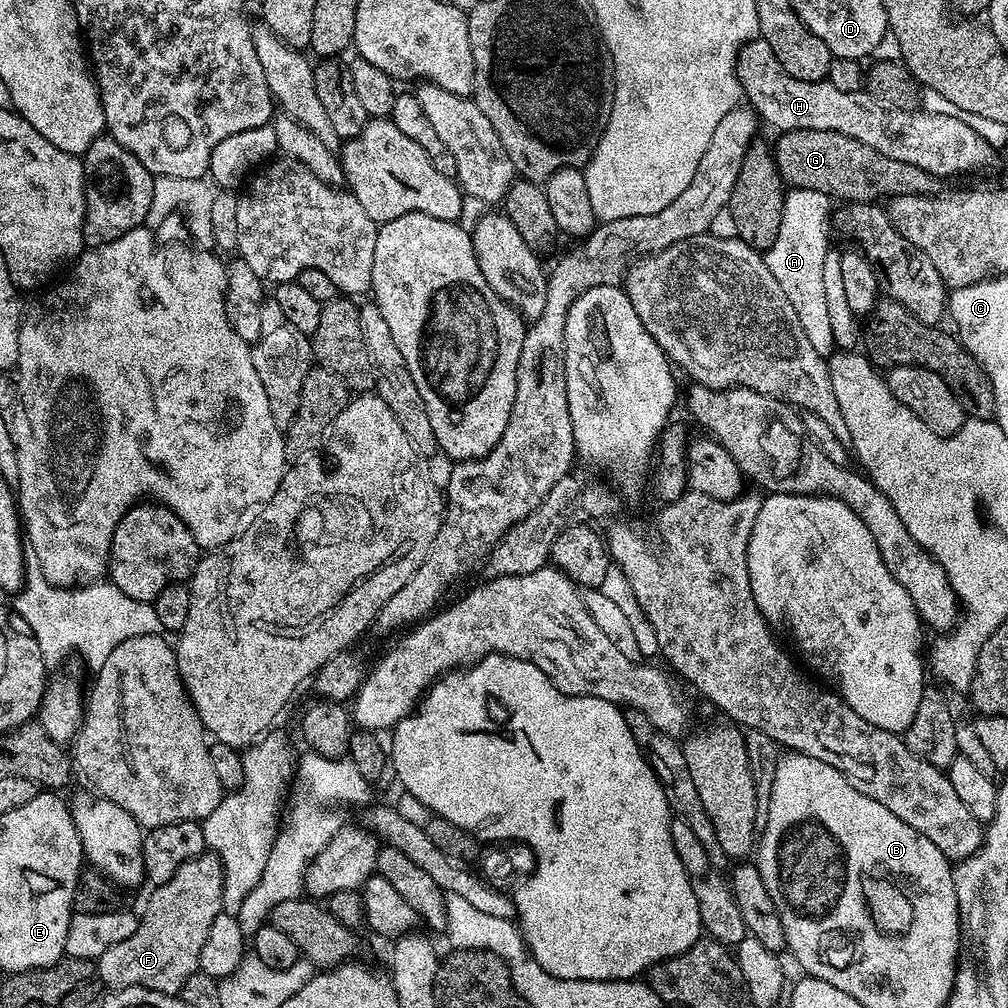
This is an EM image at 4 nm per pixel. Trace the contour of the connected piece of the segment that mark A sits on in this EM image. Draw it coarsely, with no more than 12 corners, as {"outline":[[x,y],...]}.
{"outline":[[789,187],[764,254],[810,340],[835,349],[823,267],[832,198]]}

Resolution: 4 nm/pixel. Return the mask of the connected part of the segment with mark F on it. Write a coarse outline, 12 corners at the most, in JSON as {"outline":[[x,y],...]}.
{"outline":[[214,851],[153,887],[98,961],[105,989],[176,996],[223,912]]}

